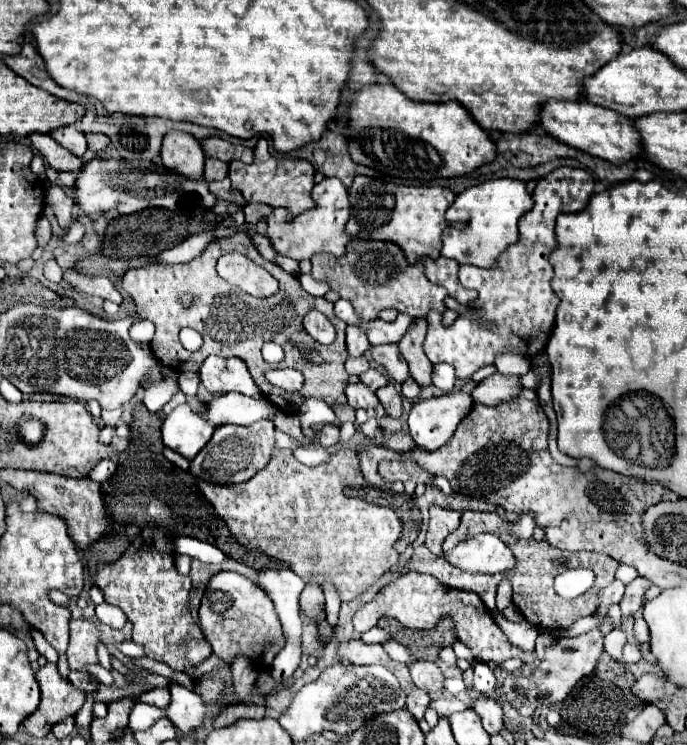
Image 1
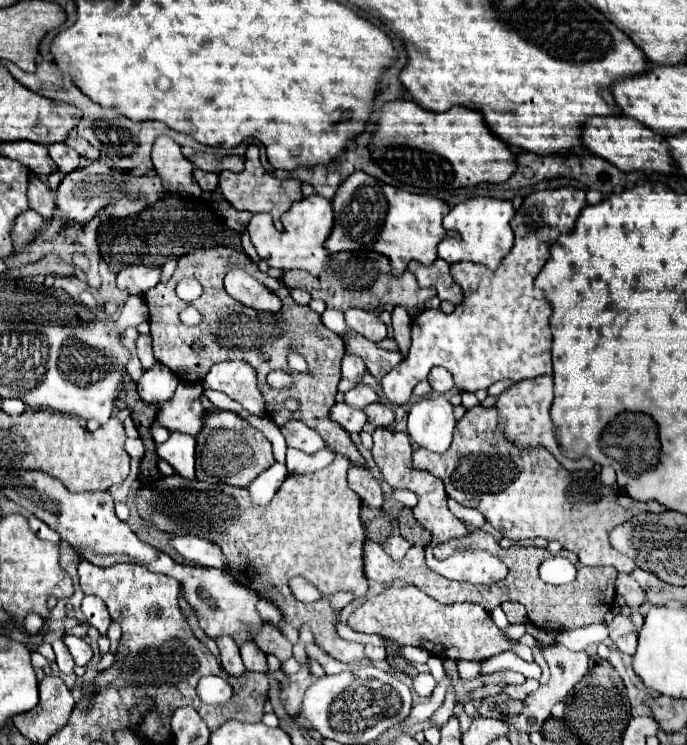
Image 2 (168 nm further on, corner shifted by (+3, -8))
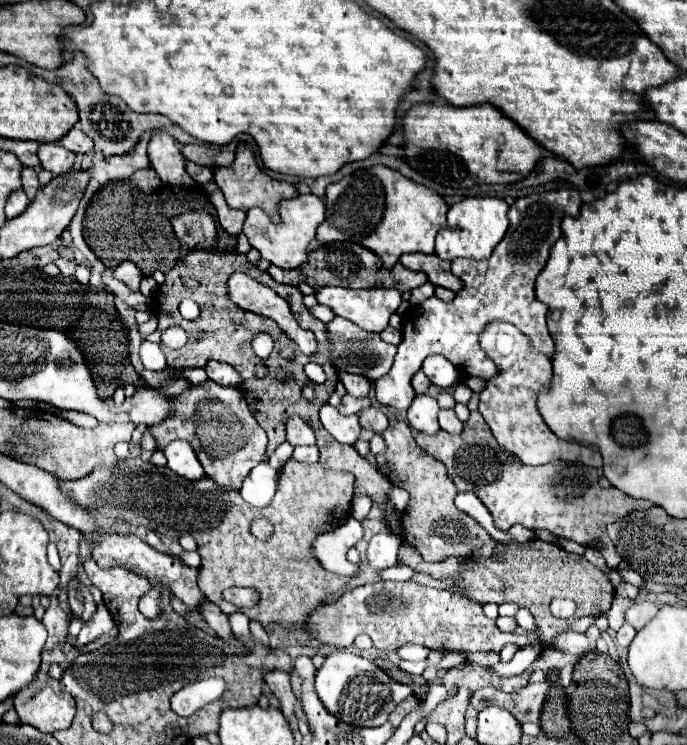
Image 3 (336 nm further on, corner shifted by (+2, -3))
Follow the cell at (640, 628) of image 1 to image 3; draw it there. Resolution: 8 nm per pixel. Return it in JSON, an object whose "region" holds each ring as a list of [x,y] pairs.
{"region":[[[623,624],[623,626],[617,630],[617,642],[619,642],[619,646],[625,646],[625,648],[627,648],[633,638],[635,638],[635,628],[633,628],[633,626]]]}

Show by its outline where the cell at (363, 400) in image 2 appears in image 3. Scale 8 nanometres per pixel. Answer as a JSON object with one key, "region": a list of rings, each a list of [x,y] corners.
{"region":[[[345,394],[345,396],[343,396],[343,402],[341,402],[341,406],[339,406],[339,412],[341,412],[341,414],[357,414],[359,410],[363,410],[363,408],[367,408],[367,406],[371,406],[371,398],[369,398],[369,396],[357,398],[357,396]]]}

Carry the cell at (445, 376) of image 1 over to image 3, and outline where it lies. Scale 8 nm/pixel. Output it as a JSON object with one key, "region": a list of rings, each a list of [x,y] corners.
{"region":[[[429,356],[425,362],[423,362],[423,368],[425,376],[431,380],[431,384],[447,390],[451,386],[455,386],[459,382],[459,372],[457,368],[443,356]]]}

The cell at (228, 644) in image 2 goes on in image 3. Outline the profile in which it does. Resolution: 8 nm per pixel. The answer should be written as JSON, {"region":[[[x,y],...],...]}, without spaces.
{"region":[[[211,602],[203,604],[201,614],[203,614],[205,622],[215,630],[215,634],[217,634],[221,640],[229,640],[229,636],[233,636],[231,626],[229,626],[229,618],[227,618],[215,604],[211,604]]]}

